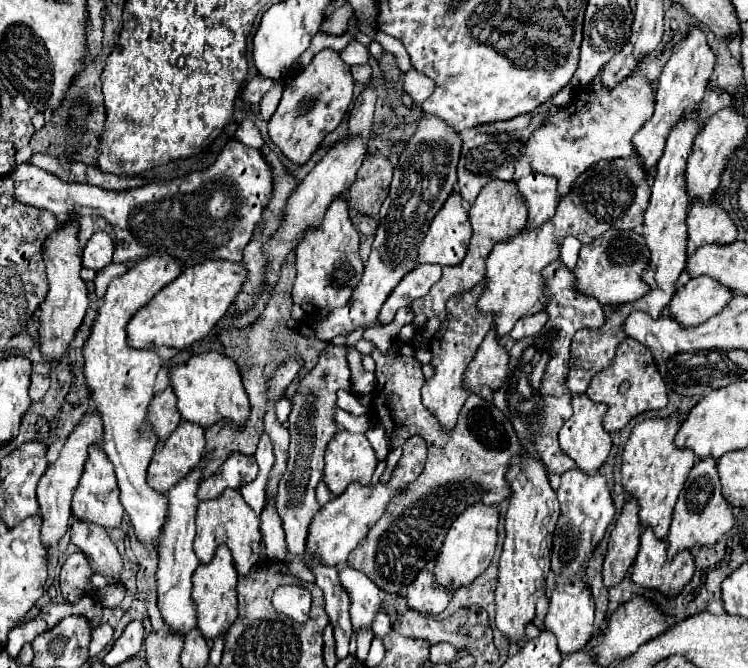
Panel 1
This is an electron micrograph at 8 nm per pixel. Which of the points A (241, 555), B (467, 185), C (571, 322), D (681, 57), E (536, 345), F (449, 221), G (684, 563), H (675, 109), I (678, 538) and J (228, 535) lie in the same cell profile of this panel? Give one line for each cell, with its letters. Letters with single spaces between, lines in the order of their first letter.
A J
B
C E
D H
F
G
I

